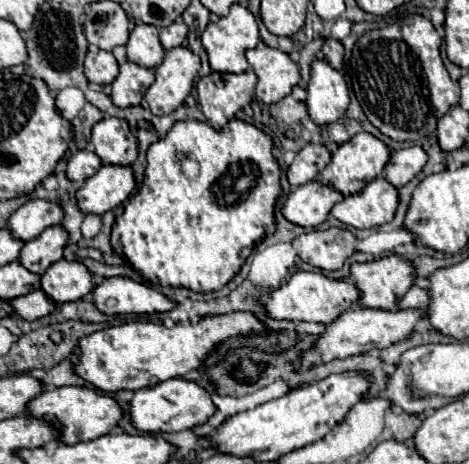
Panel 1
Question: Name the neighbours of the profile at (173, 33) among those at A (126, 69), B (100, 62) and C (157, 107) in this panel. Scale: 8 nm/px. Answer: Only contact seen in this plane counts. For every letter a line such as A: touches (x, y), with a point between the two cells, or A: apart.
A: apart
B: apart
C: touches (175, 47)

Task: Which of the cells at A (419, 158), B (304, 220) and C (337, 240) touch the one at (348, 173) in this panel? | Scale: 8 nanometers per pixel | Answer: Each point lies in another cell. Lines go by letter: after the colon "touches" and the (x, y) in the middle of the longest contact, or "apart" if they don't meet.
A: touches (386, 162)
B: touches (331, 187)
C: apart

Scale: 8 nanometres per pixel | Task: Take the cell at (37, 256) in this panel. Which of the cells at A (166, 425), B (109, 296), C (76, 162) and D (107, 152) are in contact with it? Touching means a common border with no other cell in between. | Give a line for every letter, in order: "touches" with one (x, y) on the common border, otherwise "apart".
A: apart
B: apart
C: apart
D: apart

